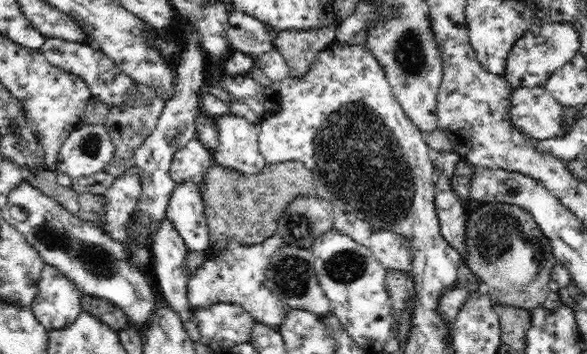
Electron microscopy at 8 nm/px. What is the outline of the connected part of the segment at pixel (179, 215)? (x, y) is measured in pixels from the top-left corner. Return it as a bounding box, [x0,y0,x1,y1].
[166,180,211,251]

